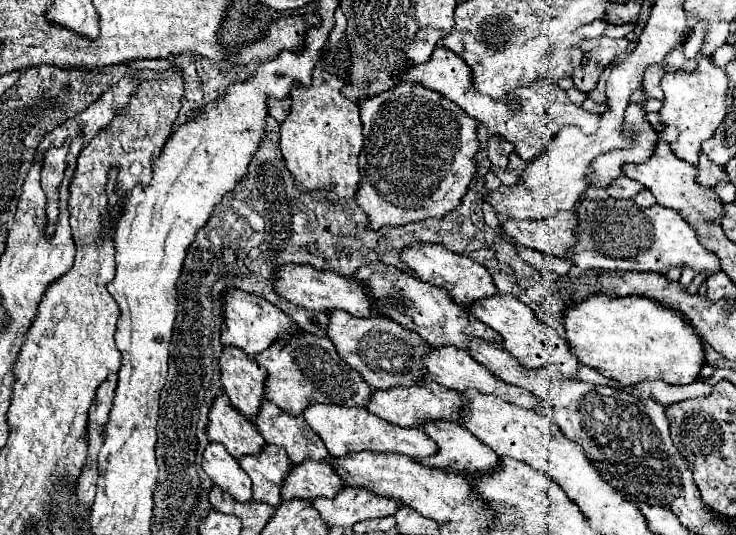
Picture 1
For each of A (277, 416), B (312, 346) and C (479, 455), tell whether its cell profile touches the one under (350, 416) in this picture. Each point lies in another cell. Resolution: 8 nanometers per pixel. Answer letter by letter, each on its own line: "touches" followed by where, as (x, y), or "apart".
A: touches (317, 435)
B: touches (332, 403)
C: touches (433, 441)

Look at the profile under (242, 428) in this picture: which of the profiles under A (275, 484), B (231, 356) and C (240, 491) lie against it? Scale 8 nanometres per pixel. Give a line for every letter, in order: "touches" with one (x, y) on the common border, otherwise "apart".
A: touches (253, 454)
B: touches (235, 407)
C: touches (225, 449)

